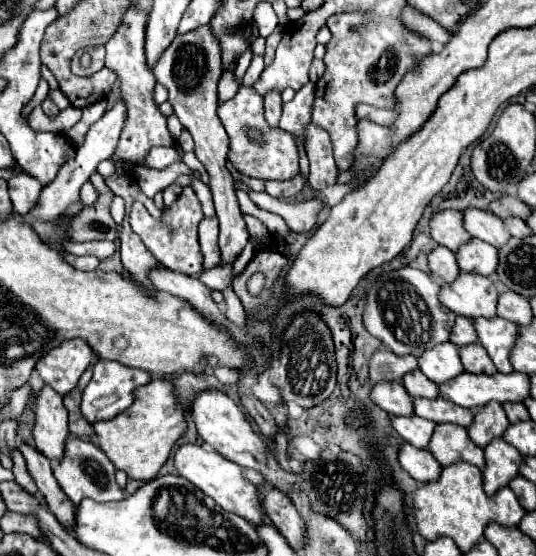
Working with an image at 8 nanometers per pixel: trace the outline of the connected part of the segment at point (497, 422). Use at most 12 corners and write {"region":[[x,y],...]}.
{"region":[[498,402],[474,412],[466,430],[484,448],[510,422]]}

